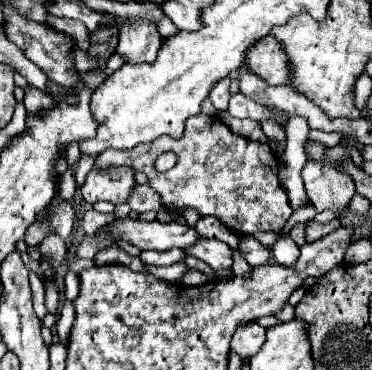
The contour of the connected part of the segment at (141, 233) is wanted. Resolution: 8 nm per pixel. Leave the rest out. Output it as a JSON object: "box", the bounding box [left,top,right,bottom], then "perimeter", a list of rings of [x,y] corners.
{"box":[99,220,201,250],"perimeter":[[[115,220],[107,228],[101,228],[99,232],[111,232],[113,240],[125,240],[141,250],[171,250],[171,248],[189,248],[193,246],[201,236],[195,228],[187,224],[177,222],[143,222],[143,220]]]}

